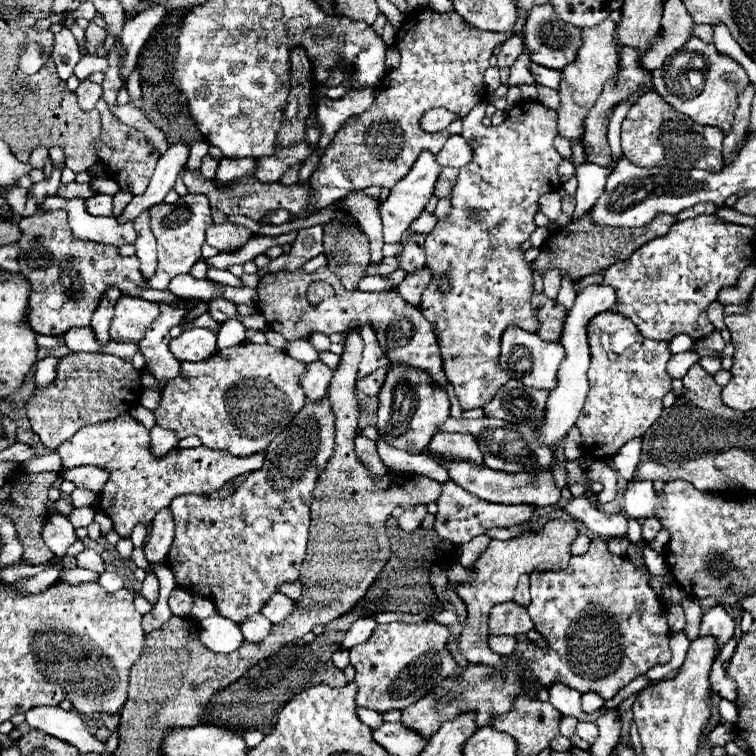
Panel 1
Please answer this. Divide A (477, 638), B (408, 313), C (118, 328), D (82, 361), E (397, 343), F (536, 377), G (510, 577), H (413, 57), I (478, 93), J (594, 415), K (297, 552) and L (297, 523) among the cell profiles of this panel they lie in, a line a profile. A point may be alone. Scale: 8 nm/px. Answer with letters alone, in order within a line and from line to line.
A G
B E
C
D
F
H I
J
K L

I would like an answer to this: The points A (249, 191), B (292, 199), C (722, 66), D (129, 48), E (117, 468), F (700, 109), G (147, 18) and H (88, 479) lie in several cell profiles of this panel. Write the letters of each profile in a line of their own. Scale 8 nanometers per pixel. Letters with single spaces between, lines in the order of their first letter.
A B
C F
D G
E
H

